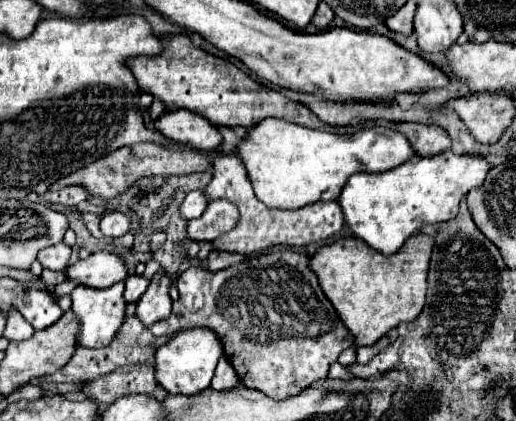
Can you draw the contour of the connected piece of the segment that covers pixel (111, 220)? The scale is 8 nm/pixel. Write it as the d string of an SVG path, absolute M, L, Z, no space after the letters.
M108 212L100 220L100 230L108 238L118 238L130 230L130 220L120 212Z

